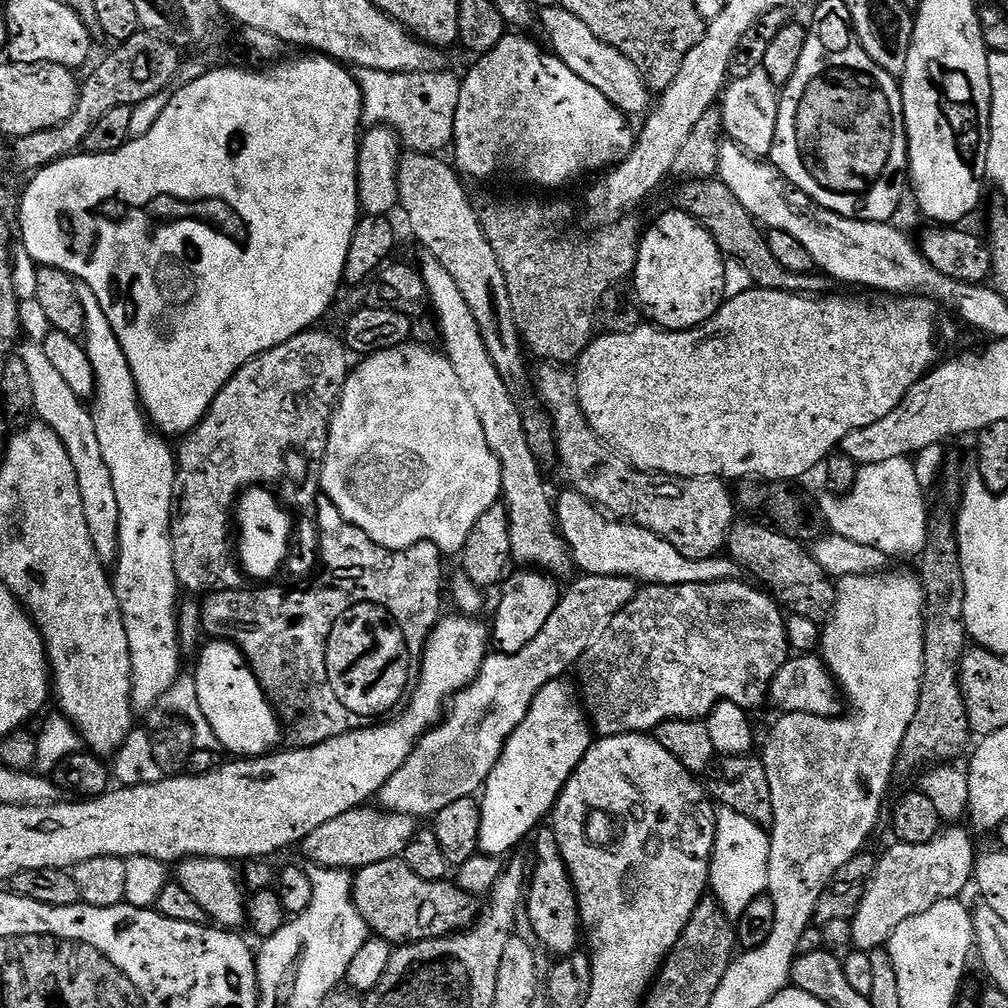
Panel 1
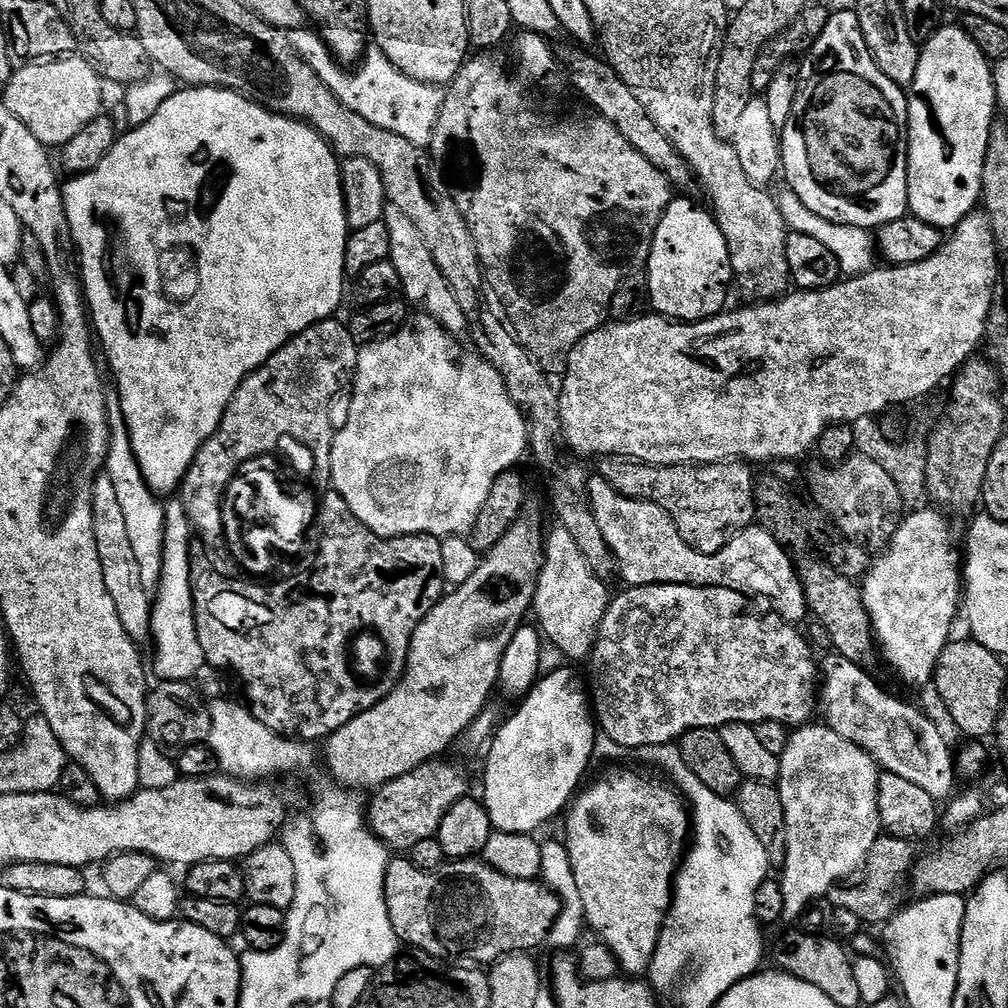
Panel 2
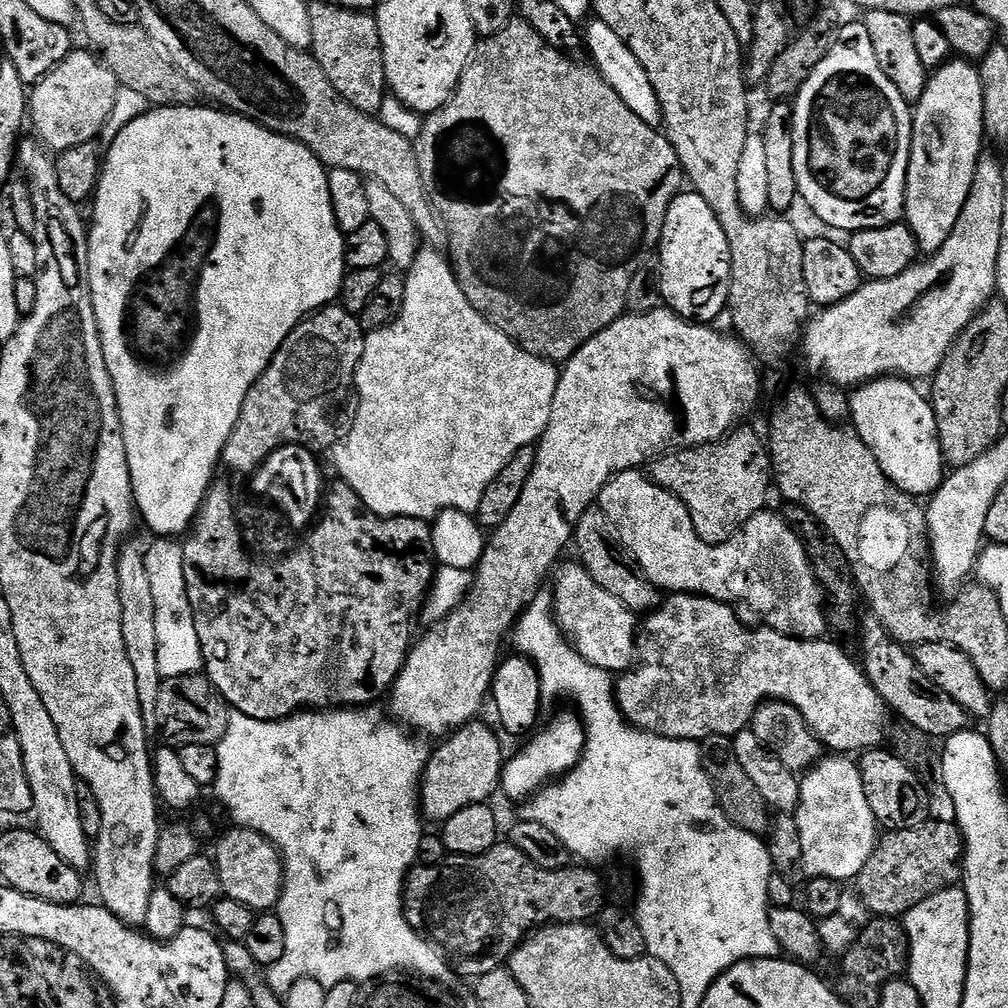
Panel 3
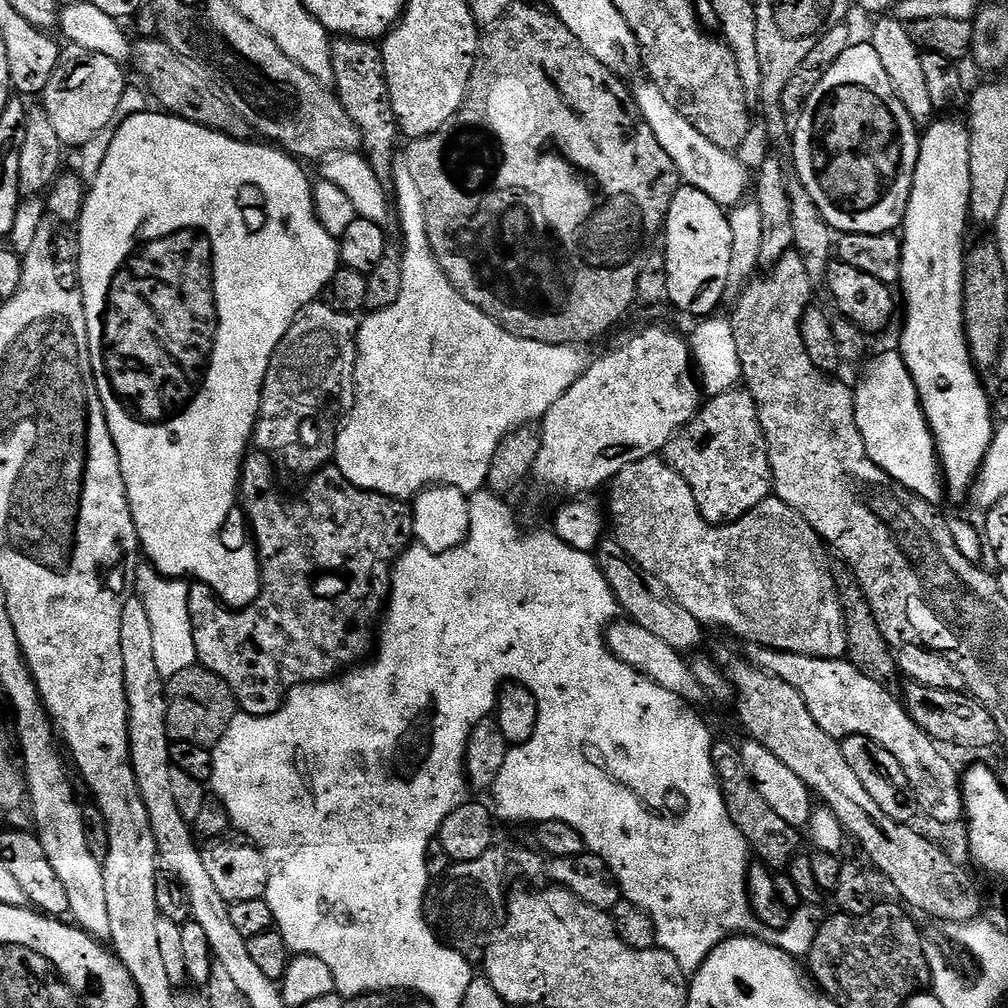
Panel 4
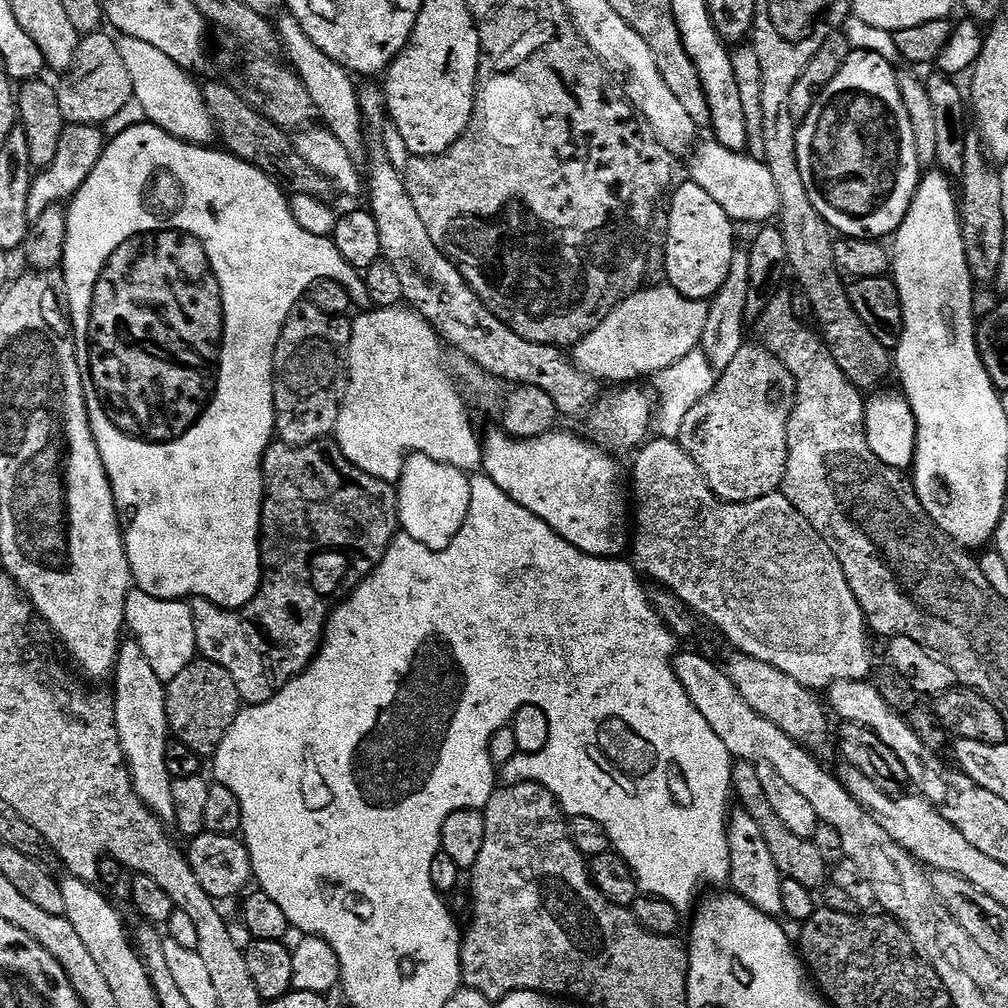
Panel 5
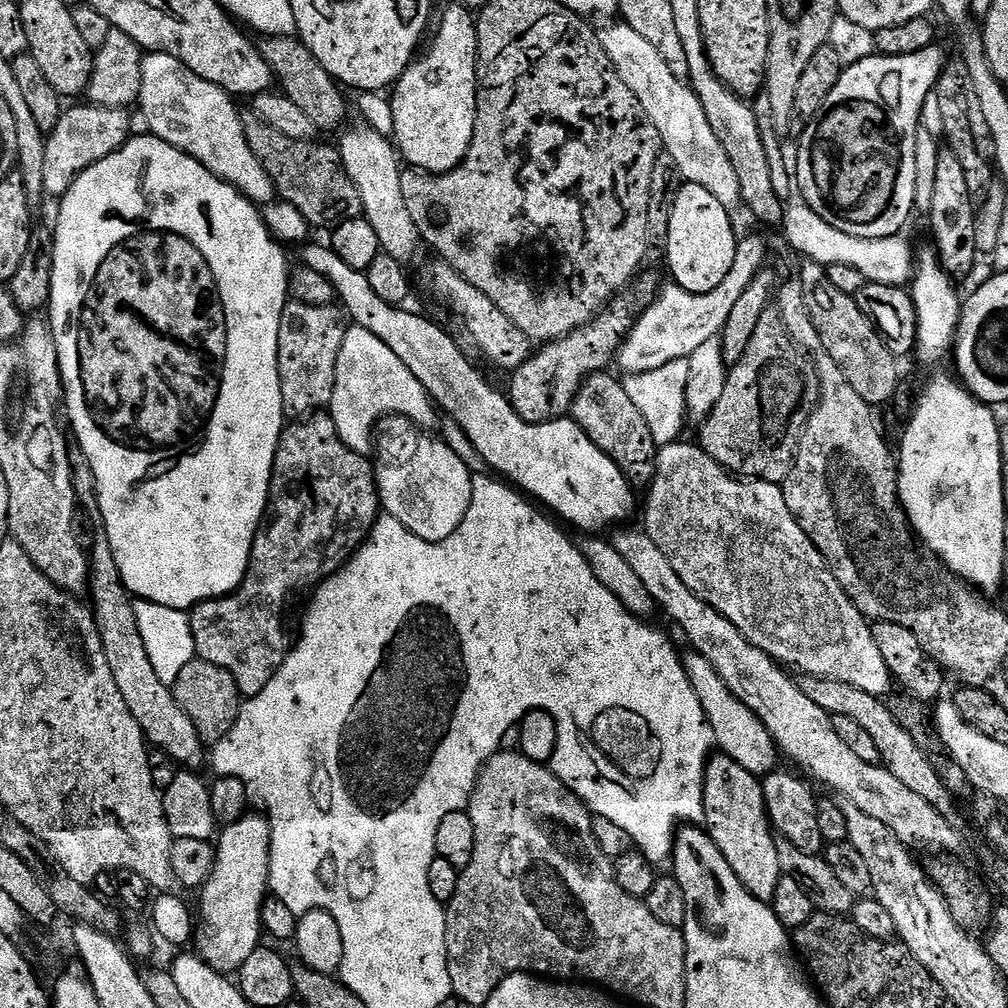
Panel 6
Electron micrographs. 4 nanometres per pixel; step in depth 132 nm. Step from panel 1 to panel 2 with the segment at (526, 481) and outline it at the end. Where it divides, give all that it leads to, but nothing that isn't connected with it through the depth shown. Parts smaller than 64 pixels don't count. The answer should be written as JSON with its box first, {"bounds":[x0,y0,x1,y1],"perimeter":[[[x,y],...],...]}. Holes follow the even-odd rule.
{"bounds":[383,204,610,661],"perimeter":[[[388,204],[384,209],[383,224],[390,230],[390,254],[396,271],[397,281],[402,285],[403,295],[409,305],[421,304],[423,311],[438,321],[447,332],[460,334],[464,327],[469,327],[468,316],[458,306],[458,298],[453,294],[452,288],[446,282],[442,270],[434,262],[434,254],[430,254],[430,246],[426,246],[426,238],[418,231],[418,226],[398,210],[398,206]],[[556,526],[547,533],[544,542],[544,564],[536,583],[531,611],[536,612],[535,623],[541,633],[561,652],[572,660],[587,661],[596,645],[600,623],[610,603],[610,591],[603,579],[594,574],[586,562],[578,542],[570,538],[565,528]]]}

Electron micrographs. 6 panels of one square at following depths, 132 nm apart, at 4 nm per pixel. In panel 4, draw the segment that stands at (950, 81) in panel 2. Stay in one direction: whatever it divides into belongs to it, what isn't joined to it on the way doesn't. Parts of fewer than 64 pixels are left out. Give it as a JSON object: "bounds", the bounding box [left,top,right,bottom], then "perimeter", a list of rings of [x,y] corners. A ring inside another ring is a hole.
{"bounds":[898,118,994,496],"perimeter":[[[940,118],[927,125],[920,136],[920,153],[918,154],[916,169],[912,175],[912,189],[910,190],[910,198],[908,199],[904,223],[902,225],[902,243],[900,245],[900,249],[902,250],[902,270],[900,271],[898,288],[899,291],[904,291],[904,304],[902,300],[902,312],[904,308],[904,329],[900,332],[898,351],[912,375],[914,386],[917,388],[917,394],[920,397],[921,409],[924,411],[925,418],[928,420],[928,428],[932,432],[935,440],[936,455],[939,457],[939,471],[942,473],[943,483],[946,485],[949,493],[952,491],[954,495],[960,496],[963,492],[965,495],[965,493],[971,489],[972,482],[976,479],[976,474],[979,472],[982,462],[986,458],[994,431],[994,417],[992,415],[989,393],[987,391],[984,393],[983,388],[980,386],[980,380],[976,377],[978,372],[972,363],[971,356],[968,353],[968,343],[964,337],[964,266],[966,263],[964,231],[970,228],[970,217],[968,215],[968,207],[970,206],[969,131],[963,123],[955,124],[954,121],[948,119],[952,118]]]}

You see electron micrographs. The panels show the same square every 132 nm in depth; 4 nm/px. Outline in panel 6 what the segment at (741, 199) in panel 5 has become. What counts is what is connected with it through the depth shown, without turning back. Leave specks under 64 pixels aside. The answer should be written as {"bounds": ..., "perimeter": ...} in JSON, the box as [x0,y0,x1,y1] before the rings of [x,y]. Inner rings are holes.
{"bounds":[782,202,914,288],"perimeter":[[[803,202],[788,204],[784,210],[782,232],[788,239],[788,244],[805,261],[825,266],[854,266],[869,284],[894,286],[899,288],[907,285],[914,275],[914,252],[904,241],[903,235],[890,238],[858,238],[854,234],[846,234],[830,226],[820,215]]]}

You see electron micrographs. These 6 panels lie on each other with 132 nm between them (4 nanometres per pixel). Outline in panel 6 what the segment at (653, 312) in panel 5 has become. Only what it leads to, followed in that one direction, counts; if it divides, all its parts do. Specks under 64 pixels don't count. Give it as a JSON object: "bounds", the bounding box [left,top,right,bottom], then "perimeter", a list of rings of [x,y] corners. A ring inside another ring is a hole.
{"bounds":[618,234,766,373],"perimeter":[[[756,234],[746,237],[743,235],[737,241],[729,274],[726,274],[720,286],[714,286],[714,290],[710,290],[710,294],[689,296],[688,292],[681,288],[665,287],[658,298],[638,317],[635,326],[628,331],[627,340],[620,345],[618,365],[620,364],[621,373],[658,370],[658,366],[666,366],[666,362],[687,360],[694,354],[694,350],[698,350],[698,346],[702,346],[702,342],[717,339],[734,310],[735,303],[742,298],[743,291],[760,269],[765,267],[765,258],[766,244],[763,238]]]}

